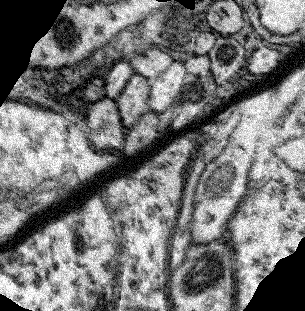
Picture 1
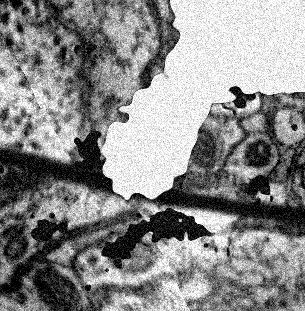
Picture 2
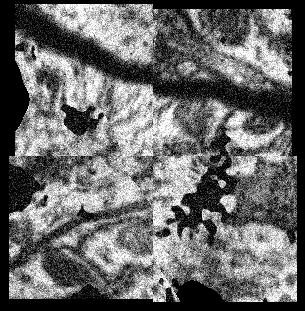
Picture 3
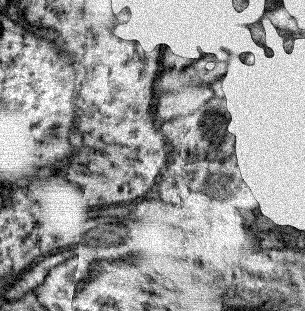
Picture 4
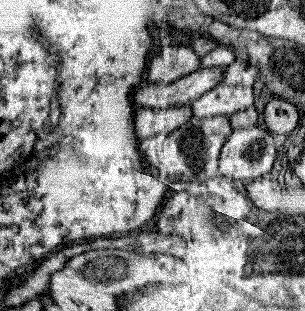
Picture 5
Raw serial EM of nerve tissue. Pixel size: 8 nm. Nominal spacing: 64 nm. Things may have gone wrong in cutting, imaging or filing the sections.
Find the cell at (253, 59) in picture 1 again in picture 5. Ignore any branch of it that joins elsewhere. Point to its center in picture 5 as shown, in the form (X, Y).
(267, 194)

